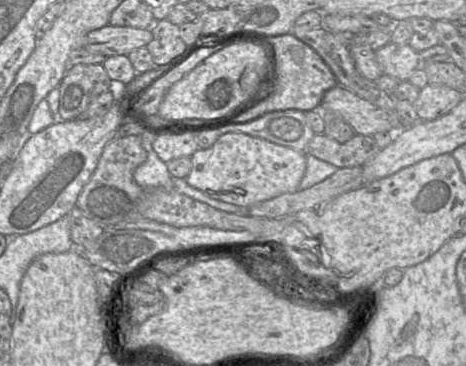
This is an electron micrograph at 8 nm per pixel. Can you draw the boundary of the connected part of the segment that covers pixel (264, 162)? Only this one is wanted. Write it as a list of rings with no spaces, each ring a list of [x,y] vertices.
[[[226,133],[219,137],[210,148],[198,149],[190,157],[192,168],[185,180],[190,186],[212,198],[248,208],[255,203],[278,197],[281,194],[298,191],[306,171],[306,156],[307,149],[301,152],[259,137],[242,133]]]

